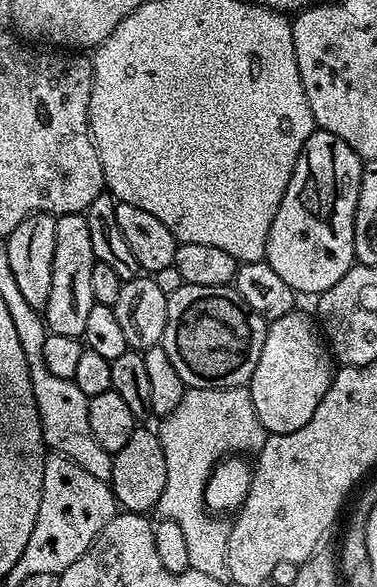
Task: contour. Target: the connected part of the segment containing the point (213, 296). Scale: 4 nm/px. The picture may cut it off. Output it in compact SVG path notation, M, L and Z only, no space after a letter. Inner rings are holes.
M182 285L167 297L167 318L162 347L187 389L238 389L254 374L268 322L231 285Z

